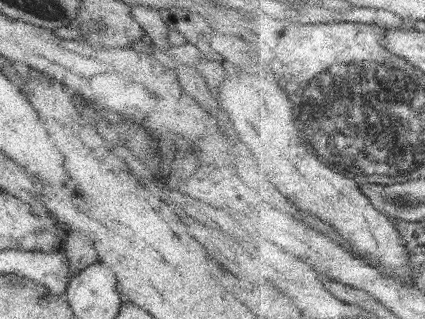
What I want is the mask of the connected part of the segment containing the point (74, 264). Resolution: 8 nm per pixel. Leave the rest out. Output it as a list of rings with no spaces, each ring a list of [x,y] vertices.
[[[71,230],[69,238],[65,242],[65,252],[69,259],[69,280],[79,274],[79,270],[87,268],[97,262],[97,252],[93,248],[93,242],[87,240],[87,236],[82,230]]]

